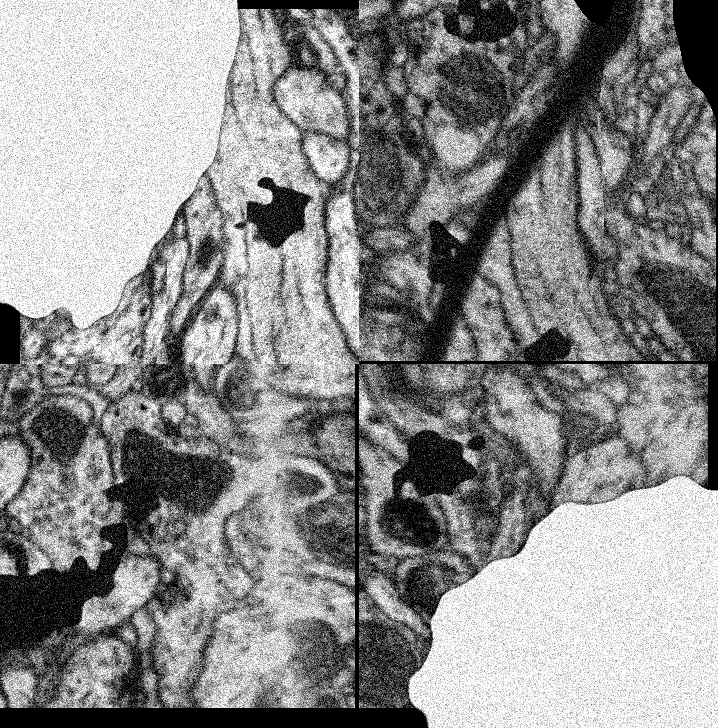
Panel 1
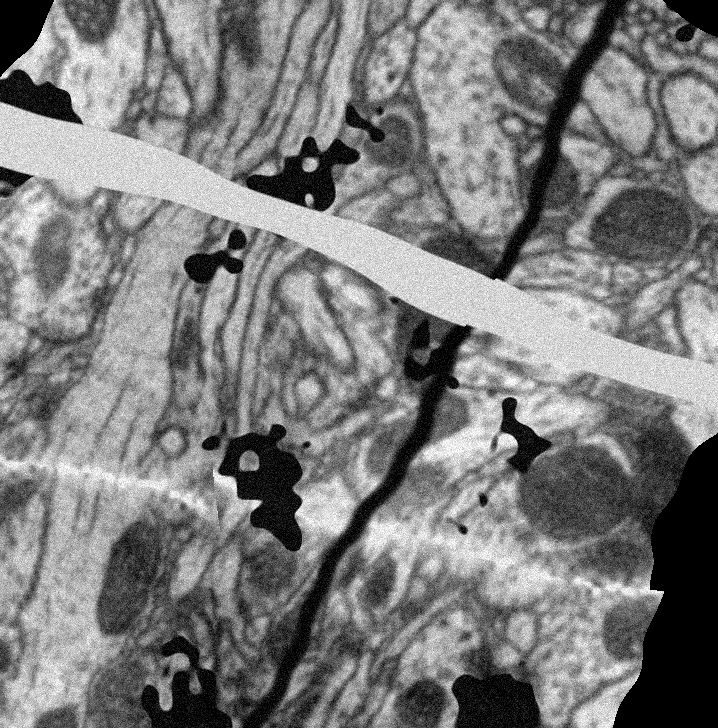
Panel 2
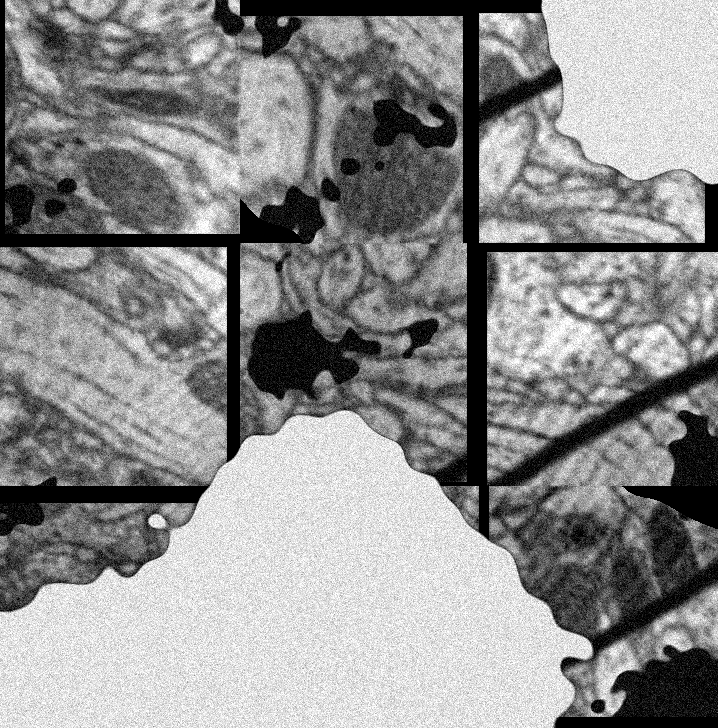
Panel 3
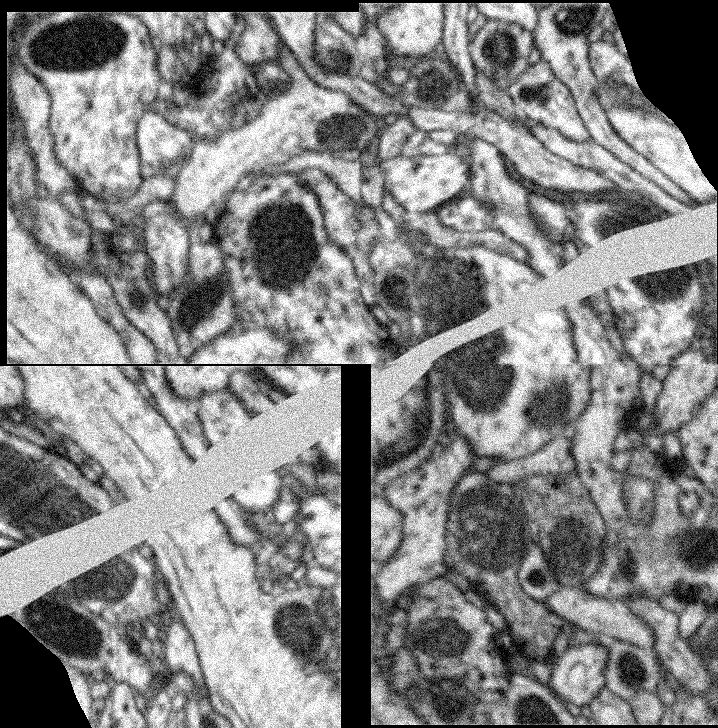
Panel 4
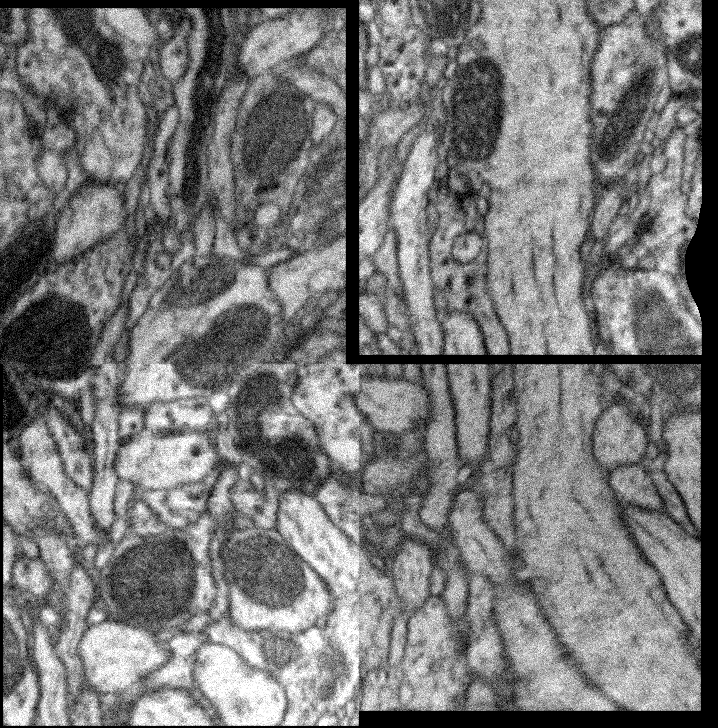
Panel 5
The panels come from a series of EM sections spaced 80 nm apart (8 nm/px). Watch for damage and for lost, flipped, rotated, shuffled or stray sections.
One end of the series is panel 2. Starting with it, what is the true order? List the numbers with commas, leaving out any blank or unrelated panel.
2, 5, 3, 4, 1

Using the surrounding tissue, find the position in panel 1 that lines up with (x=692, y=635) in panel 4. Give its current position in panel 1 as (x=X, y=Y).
(x=182, y=395)

